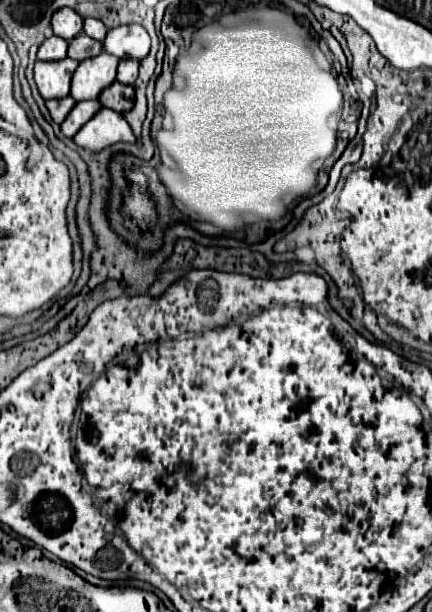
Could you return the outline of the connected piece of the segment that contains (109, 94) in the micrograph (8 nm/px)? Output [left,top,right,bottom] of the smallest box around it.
[100,82,134,112]

